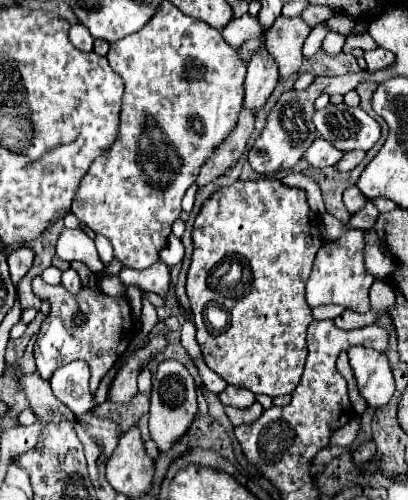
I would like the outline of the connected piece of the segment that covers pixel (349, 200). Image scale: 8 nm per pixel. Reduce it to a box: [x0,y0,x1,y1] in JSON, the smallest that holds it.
[344,187,366,215]

